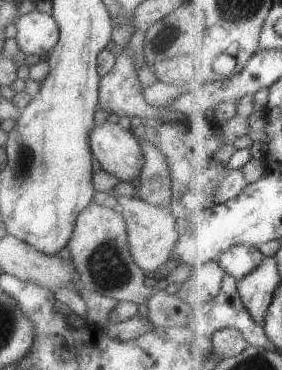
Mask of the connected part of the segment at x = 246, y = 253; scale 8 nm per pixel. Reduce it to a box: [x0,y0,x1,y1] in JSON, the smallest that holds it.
[217,245,265,281]

